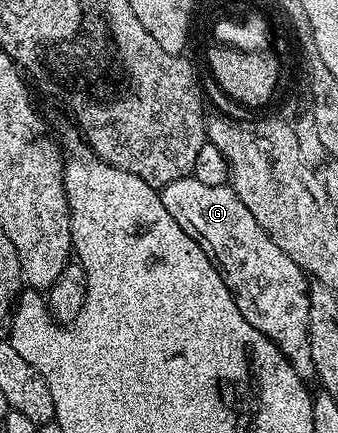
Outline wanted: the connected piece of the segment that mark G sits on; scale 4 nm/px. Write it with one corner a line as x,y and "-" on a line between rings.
193,175
168,182
160,189
164,210
172,214
176,226
204,250
208,262
220,274
224,286
232,294
240,314
267,336
288,358
288,362
303,378
315,375
312,350
308,342
308,306
311,281
300,265
292,262
272,238
252,218
248,206
240,202
233,188
226,184
204,186

